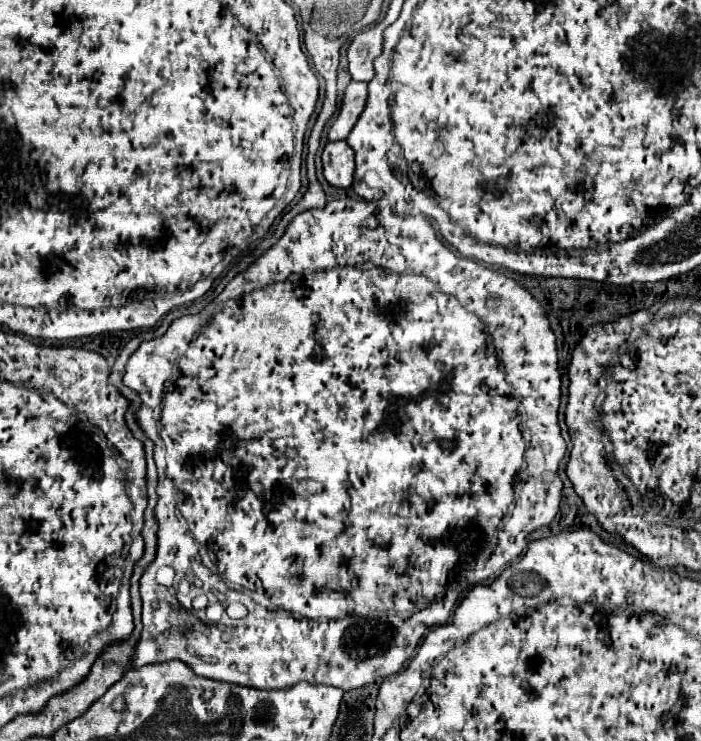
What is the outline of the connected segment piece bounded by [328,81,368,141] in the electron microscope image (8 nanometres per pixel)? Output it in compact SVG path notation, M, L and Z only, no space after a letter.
M352 81L346 87L338 119L334 121L334 125L332 125L330 133L328 133L330 141L338 141L338 139L346 139L348 137L350 129L356 125L356 119L364 111L366 99L368 99L368 83L356 83L356 81Z

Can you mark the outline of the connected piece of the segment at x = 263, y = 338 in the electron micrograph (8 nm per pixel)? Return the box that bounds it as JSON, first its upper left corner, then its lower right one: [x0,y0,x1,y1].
[124,185,566,691]

